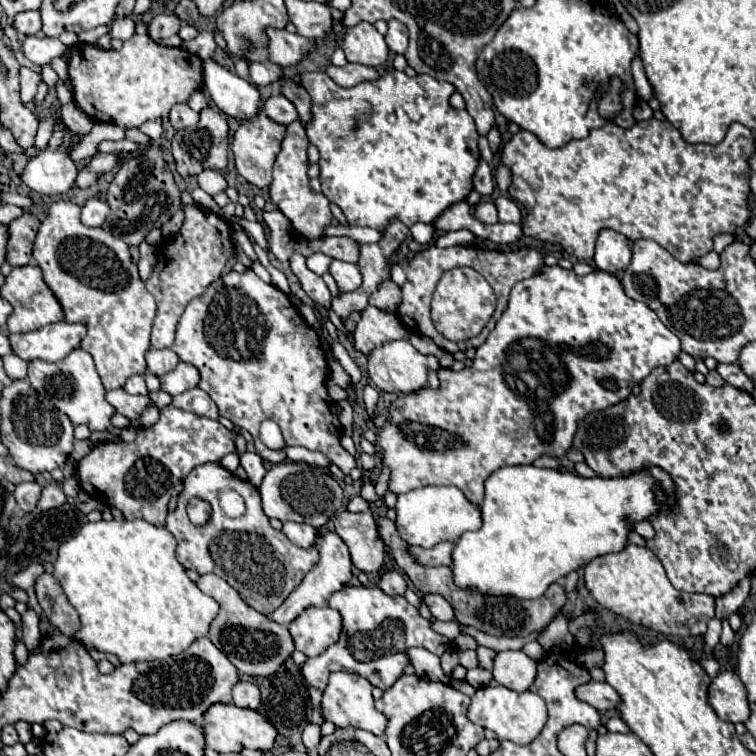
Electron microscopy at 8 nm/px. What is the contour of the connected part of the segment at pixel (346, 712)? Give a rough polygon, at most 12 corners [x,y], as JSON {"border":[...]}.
{"border":[[334,672],[324,718],[382,736],[388,718],[374,708],[364,676]]}

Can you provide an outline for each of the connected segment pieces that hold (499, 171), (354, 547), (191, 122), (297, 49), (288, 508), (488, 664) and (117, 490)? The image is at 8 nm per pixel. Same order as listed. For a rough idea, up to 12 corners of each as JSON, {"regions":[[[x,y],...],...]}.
{"regions":[[[496,168],[496,184],[506,196],[510,186],[510,170]],[[372,510],[336,516],[336,534],[362,572],[378,572],[384,542]],[[176,104],[170,124],[176,130],[196,126],[198,112],[188,104]],[[268,28],[270,62],[282,68],[310,52],[310,40]],[[274,464],[258,490],[268,518],[322,528],[342,504],[326,468]],[[480,646],[478,662],[480,668],[492,670],[496,652],[492,648]],[[166,406],[94,446],[82,490],[164,526],[174,486],[236,452],[218,420]]]}

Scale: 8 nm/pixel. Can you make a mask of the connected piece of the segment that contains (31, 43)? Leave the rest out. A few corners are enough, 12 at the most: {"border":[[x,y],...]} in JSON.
{"border":[[56,38],[24,40],[32,64],[48,64],[58,58]]}

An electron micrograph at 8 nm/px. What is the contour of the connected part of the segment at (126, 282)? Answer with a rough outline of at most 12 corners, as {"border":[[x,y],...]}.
{"border":[[60,200],[34,258],[104,388],[144,374],[156,302],[128,244]]}

